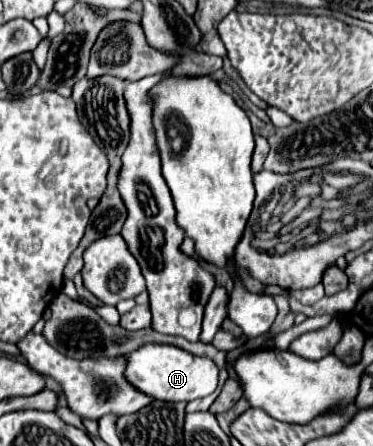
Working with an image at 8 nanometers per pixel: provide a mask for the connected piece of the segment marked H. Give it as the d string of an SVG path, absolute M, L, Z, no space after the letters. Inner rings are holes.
M148 343L126 355L126 381L140 393L160 401L192 401L206 397L218 387L218 367L206 357L196 357L180 347Z

